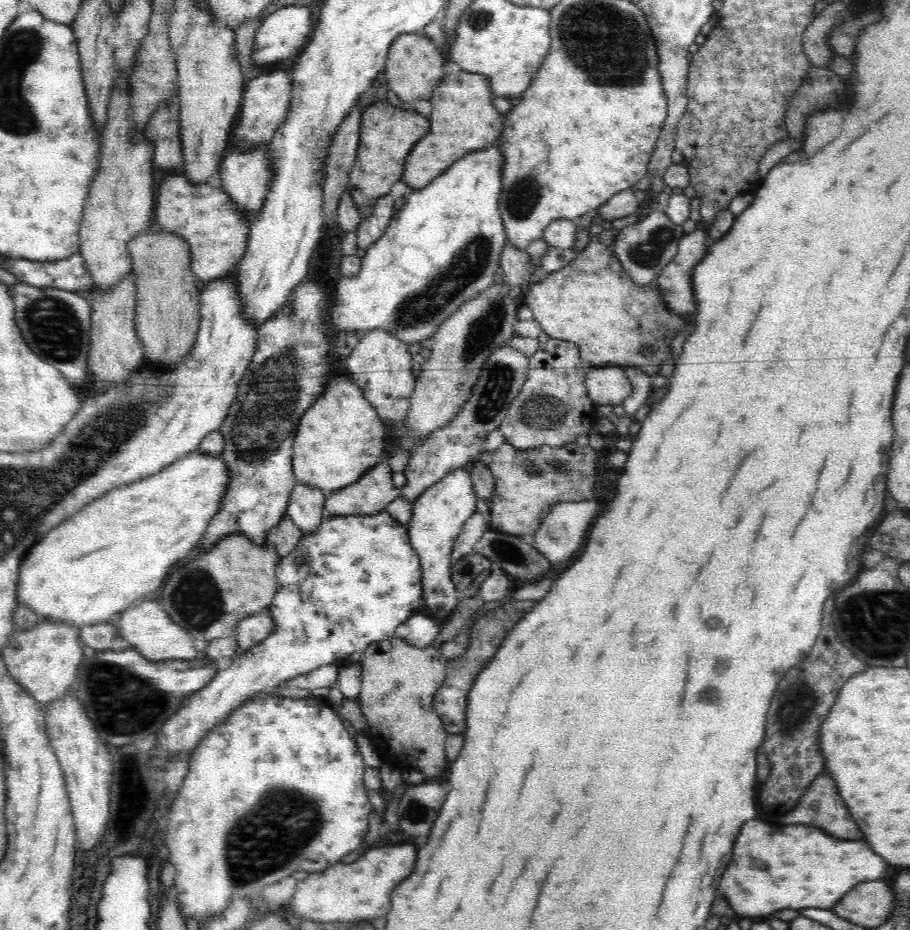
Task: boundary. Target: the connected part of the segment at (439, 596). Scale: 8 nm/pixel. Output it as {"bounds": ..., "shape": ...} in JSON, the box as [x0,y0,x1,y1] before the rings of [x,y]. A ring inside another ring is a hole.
{"bounds":[407,467,478,622],"shape":[[[466,467],[451,470],[416,498],[407,526],[410,545],[420,557],[423,604],[426,605],[428,615],[440,622],[450,617],[453,609],[458,606],[458,594],[452,582],[451,552],[466,520],[477,510],[478,497],[471,480]]]}

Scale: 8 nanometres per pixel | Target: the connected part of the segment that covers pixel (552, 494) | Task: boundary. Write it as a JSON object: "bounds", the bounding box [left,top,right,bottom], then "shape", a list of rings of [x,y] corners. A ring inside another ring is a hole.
{"bounds":[487,442,598,538],"shape":[[[574,442],[564,446],[542,445],[520,451],[506,443],[487,459],[495,476],[495,492],[492,494],[488,519],[497,531],[511,533],[520,538],[523,535],[536,534],[554,504],[595,498],[598,452],[590,445],[581,446]],[[525,460],[532,461],[539,471],[533,474],[524,467],[520,468]]]}

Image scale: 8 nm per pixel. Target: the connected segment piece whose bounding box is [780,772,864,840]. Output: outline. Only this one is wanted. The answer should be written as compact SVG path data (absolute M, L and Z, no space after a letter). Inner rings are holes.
M822 772L816 780L810 783L805 793L799 798L796 808L792 812L788 812L788 816L784 816L784 820L780 820L782 824L806 824L806 826L818 826L820 830L828 832L828 834L840 834L836 838L844 838L844 840L862 840L862 832L860 828L854 824L844 800L838 794L836 782L830 778L828 772Z

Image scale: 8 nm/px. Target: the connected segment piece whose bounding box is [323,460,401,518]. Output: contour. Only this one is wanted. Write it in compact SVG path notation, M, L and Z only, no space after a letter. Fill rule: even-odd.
M388 460L378 464L354 484L348 484L332 492L324 502L324 515L372 516L374 512L386 511L386 506L401 495L392 480L392 469Z

